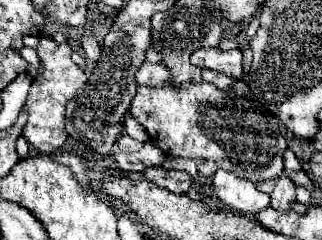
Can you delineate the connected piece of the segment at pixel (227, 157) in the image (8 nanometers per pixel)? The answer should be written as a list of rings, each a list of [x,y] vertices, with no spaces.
[[[238,79],[228,89],[218,89],[212,83],[184,83],[184,85],[162,85],[160,89],[150,89],[140,85],[136,91],[136,97],[130,105],[130,115],[148,131],[152,143],[160,147],[168,157],[184,157],[192,159],[198,165],[200,175],[212,177],[216,169],[226,169],[236,173],[238,177],[260,181],[260,179],[272,179],[282,173],[282,155],[286,151],[286,139],[280,133],[278,119],[268,113],[262,103],[252,95],[248,83],[244,79]]]

